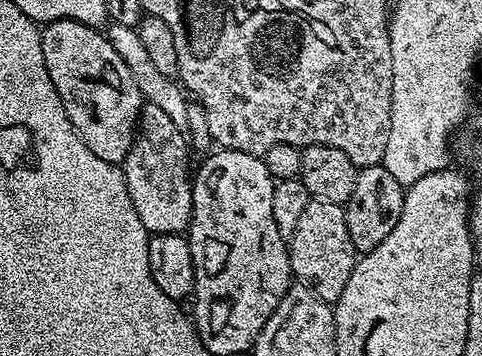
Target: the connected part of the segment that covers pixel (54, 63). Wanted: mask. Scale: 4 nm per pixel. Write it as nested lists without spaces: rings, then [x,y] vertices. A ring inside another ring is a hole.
[[[60,18],[44,23],[40,32],[47,72],[63,100],[71,124],[87,148],[97,146],[97,150],[101,150],[99,160],[124,163],[143,105],[131,68],[123,64],[123,56],[115,52],[108,37],[96,26]]]

